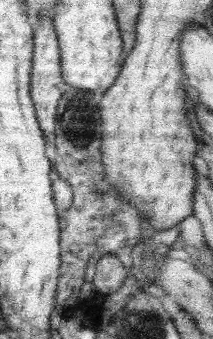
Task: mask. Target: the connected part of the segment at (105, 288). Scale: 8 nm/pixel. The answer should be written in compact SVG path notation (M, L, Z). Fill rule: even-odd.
M105 255L96 261L91 283L95 293L105 298L121 287L125 277L126 270L123 268L123 264L115 256Z

